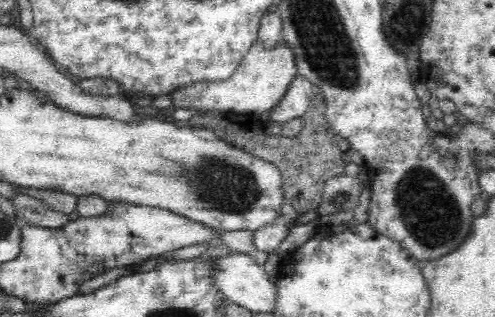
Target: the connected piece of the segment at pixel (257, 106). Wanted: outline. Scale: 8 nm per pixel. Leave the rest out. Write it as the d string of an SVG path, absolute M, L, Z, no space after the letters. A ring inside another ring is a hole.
M284 38L272 48L264 47L264 43L256 39L228 78L188 84L172 93L172 102L176 108L234 114L255 113L264 118L264 114L268 114L286 96L297 75L296 55Z

